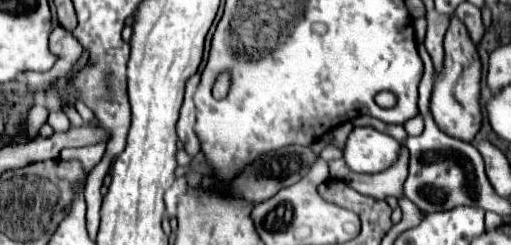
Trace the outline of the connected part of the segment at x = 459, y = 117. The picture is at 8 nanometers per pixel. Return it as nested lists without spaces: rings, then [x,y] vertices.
[[[451,17],[451,27],[445,35],[445,57],[441,73],[435,79],[435,87],[431,93],[431,105],[433,121],[441,131],[447,135],[471,143],[481,129],[481,61],[477,47],[469,39],[463,23],[459,19]]]

